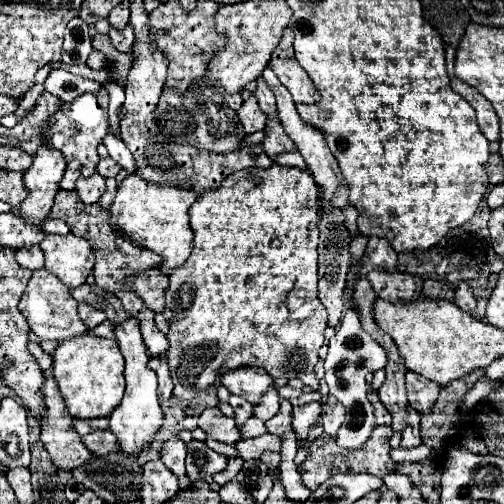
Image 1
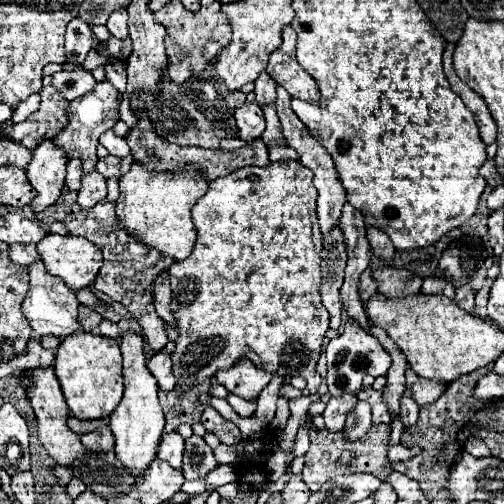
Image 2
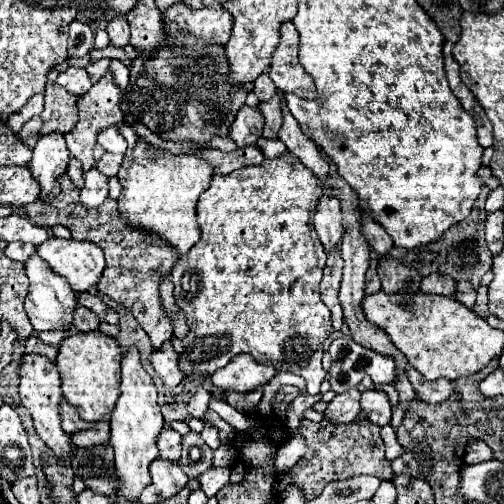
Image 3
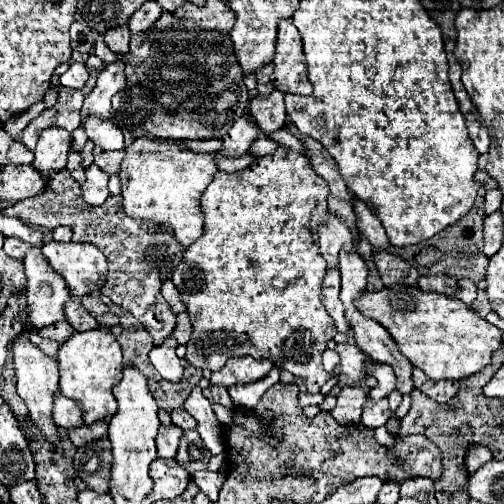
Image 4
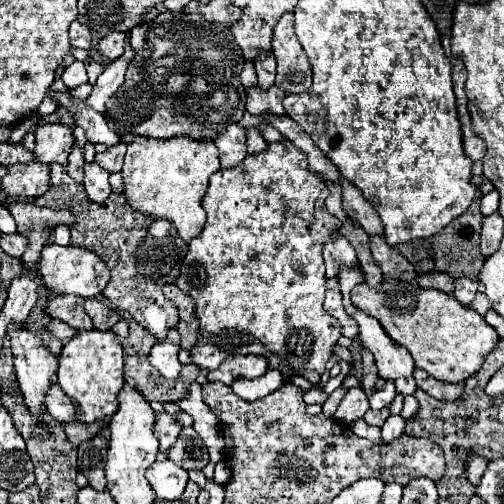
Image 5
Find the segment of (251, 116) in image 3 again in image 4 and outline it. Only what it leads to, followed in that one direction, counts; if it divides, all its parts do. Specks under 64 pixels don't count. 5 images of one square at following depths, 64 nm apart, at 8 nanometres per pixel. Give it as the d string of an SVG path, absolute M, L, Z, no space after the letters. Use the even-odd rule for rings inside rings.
M244 116L240 120L236 120L232 124L232 128L228 130L228 134L224 134L220 140L222 140L222 156L226 158L236 158L236 156L242 156L248 152L250 144L254 142L258 134L258 128L254 124L250 124Z

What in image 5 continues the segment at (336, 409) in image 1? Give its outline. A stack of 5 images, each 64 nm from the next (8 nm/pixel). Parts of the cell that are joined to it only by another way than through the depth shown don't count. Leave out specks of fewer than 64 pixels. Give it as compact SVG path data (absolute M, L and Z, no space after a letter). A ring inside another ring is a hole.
M358 386L358 388L350 388L350 392L340 402L340 408L336 410L334 418L340 424L352 424L356 418L362 418L366 410L368 410L368 398L364 390Z

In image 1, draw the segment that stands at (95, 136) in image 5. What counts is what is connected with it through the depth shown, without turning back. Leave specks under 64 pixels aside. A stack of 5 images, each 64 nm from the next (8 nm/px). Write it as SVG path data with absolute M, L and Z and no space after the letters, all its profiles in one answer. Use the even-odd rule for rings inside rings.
M106 134L104 136L104 140L102 140L102 144L108 148L108 152L110 152L110 156L126 170L126 172L136 172L136 164L134 164L134 158L132 158L132 154L130 154L130 150L128 150L128 146L120 140L120 136L114 136L114 134Z

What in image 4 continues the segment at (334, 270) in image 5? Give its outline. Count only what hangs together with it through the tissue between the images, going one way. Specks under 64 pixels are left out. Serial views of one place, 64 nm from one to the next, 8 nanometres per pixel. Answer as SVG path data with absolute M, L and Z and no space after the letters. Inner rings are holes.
M328 212L328 222L318 228L318 236L320 236L320 254L328 262L328 268L338 266L338 254L342 250L352 252L352 234L336 214Z

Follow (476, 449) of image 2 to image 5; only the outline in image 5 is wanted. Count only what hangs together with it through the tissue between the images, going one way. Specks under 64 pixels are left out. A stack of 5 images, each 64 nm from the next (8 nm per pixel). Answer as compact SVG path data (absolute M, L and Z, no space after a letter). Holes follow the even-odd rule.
M468 456L468 464L466 464L466 478L468 478L468 482L470 484L474 484L474 486L478 486L480 484L480 478L482 478L482 474L484 474L484 470L486 470L486 460L482 460L482 458L476 458L476 456Z

